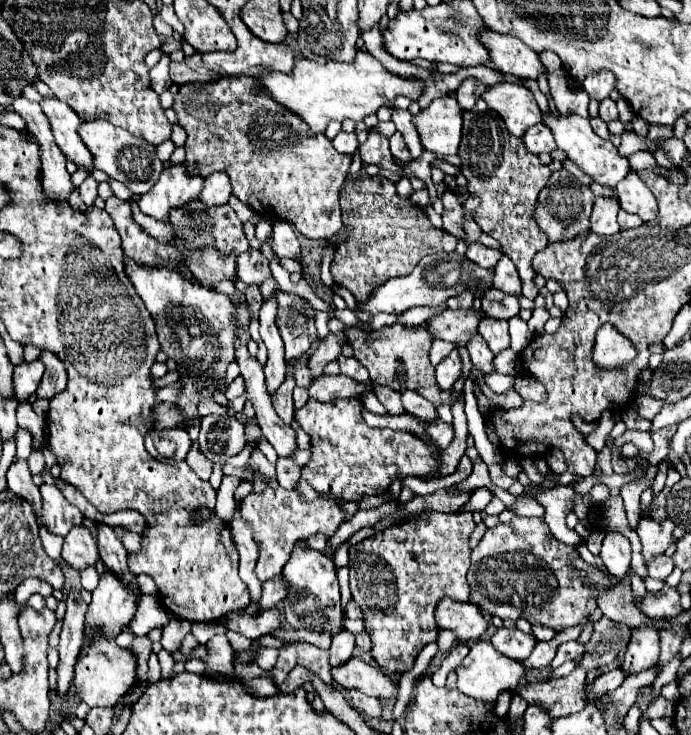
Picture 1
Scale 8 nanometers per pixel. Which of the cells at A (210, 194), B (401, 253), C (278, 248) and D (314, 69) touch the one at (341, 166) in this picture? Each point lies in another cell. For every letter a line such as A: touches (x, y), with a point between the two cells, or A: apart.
A: touches (226, 174)
B: touches (339, 203)
C: touches (291, 225)
D: touches (287, 109)

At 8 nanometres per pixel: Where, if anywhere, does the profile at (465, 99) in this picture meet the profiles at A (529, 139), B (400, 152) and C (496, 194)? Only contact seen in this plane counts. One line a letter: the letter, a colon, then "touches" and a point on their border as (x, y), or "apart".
A: apart
B: apart
C: touches (473, 106)

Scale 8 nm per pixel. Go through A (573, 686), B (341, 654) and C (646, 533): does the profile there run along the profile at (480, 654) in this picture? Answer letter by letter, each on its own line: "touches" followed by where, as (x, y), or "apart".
A: touches (519, 685)
B: apart
C: apart

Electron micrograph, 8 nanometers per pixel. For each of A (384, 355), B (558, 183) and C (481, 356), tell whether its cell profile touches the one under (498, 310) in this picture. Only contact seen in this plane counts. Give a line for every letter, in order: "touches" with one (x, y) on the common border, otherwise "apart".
A: apart
B: apart
C: apart

